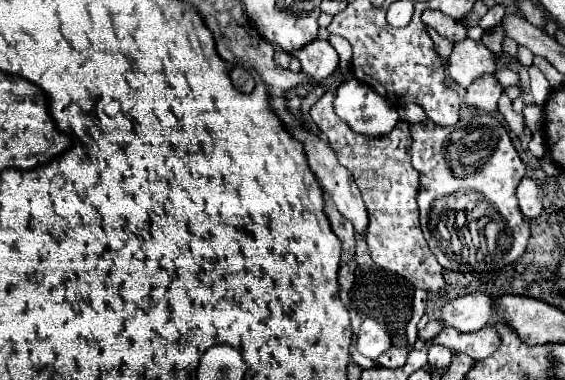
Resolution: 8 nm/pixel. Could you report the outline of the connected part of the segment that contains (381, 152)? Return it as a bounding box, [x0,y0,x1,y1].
[311,91,449,295]

